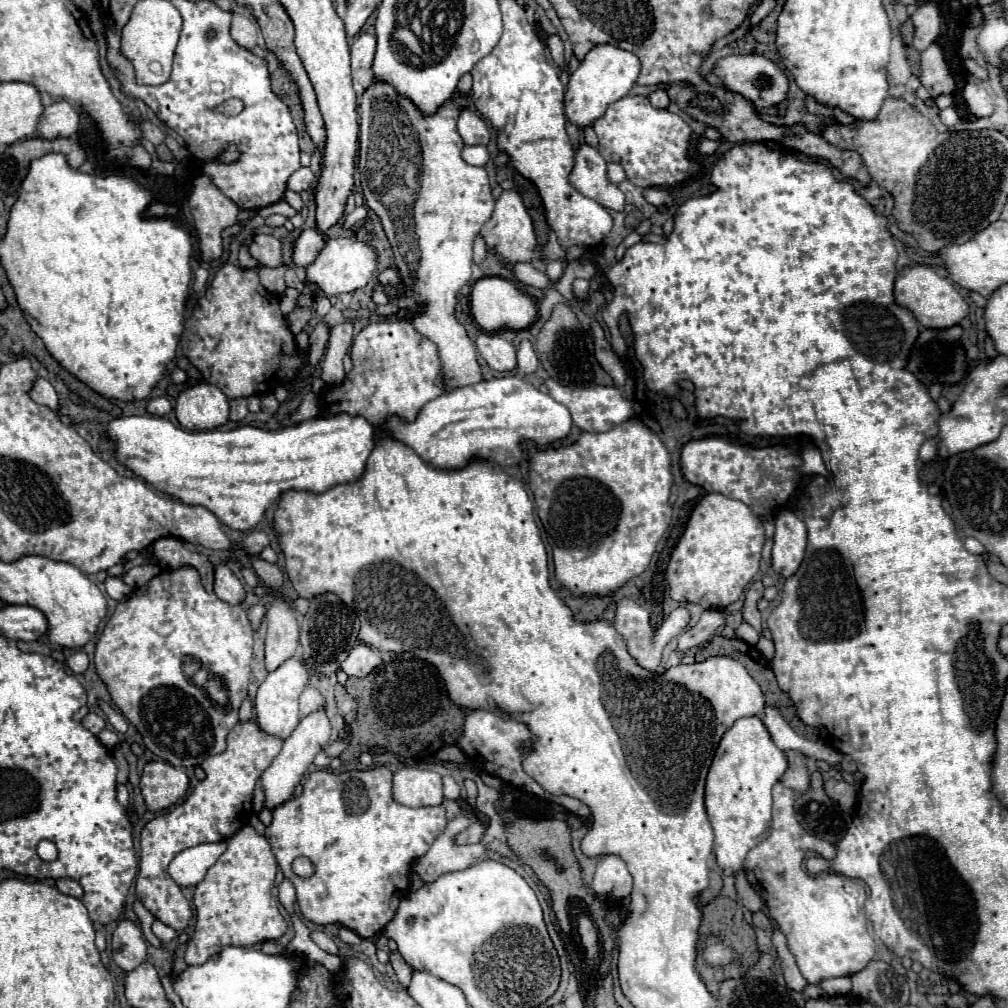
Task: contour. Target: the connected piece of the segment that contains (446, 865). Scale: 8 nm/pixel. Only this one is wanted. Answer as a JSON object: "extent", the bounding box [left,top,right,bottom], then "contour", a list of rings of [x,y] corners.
{"extent":[414,815,484,881],"contour":[[[462,815],[448,821],[446,831],[434,841],[434,845],[428,849],[428,853],[424,857],[420,857],[414,867],[414,873],[418,873],[422,881],[436,881],[444,873],[462,871],[482,857],[484,847],[480,843],[458,845],[454,841],[454,837],[458,833],[462,833],[472,821],[474,819],[466,819]]]}

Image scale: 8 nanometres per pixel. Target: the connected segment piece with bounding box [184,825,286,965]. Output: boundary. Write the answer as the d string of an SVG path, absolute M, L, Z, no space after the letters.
M246 825L226 839L226 843L228 849L208 869L204 881L196 885L194 891L198 921L194 937L190 939L184 955L188 965L206 963L212 955L228 945L252 947L264 941L276 941L286 931L286 921L272 897L278 863L266 837L258 835L250 825Z

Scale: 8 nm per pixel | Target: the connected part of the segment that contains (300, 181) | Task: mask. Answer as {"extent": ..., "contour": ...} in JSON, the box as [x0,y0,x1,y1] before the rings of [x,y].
{"extent":[288,167,316,193],"contour":[[[301,167],[292,174],[290,179],[288,179],[288,189],[290,189],[290,191],[296,191],[296,193],[306,191],[315,182],[315,179],[316,176],[312,173],[310,168]]]}

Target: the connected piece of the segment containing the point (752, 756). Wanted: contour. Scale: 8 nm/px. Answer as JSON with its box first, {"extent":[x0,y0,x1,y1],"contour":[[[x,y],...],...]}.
{"extent":[706,717,788,875],"contour":[[[760,717],[738,719],[722,737],[712,759],[706,779],[706,813],[714,829],[714,853],[724,875],[742,871],[746,853],[758,845],[770,829],[772,795],[770,789],[780,781],[788,767],[784,751],[780,751],[766,731]]]}

